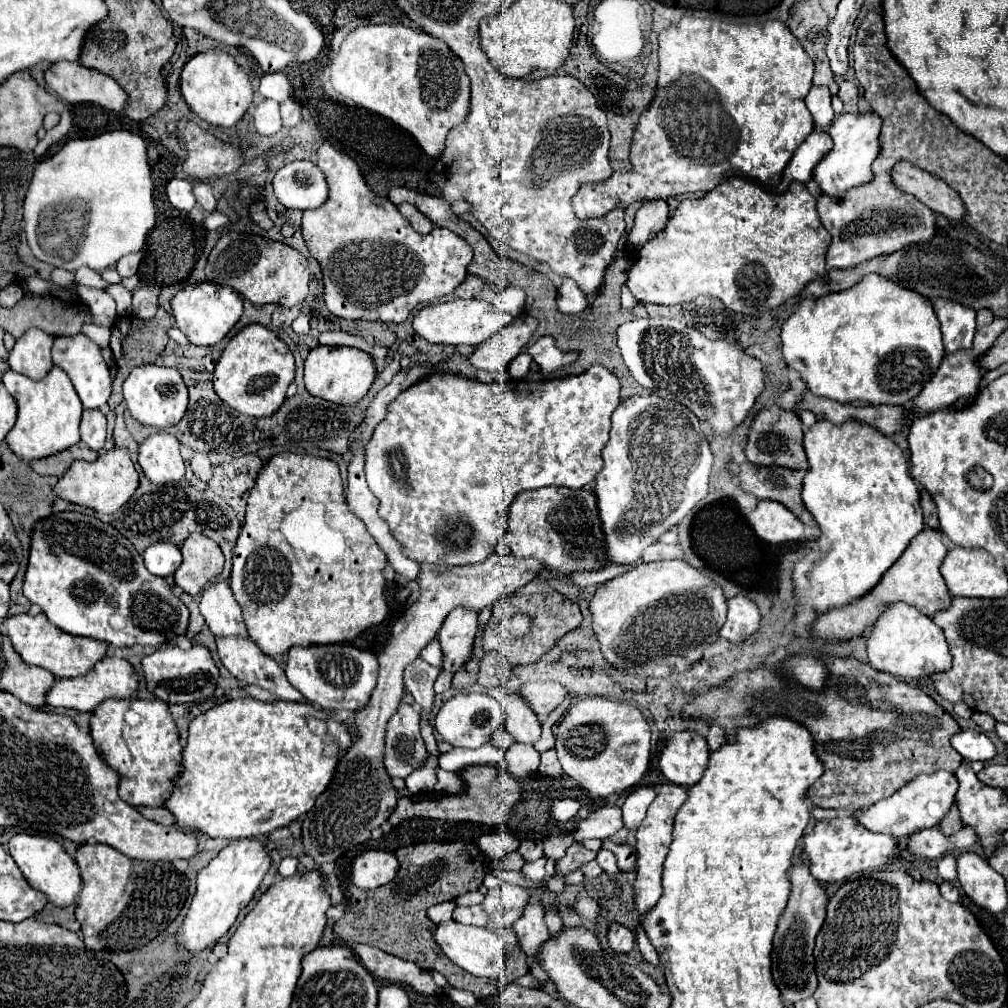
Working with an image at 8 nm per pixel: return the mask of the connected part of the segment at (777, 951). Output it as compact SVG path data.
M797 867L789 869L789 881L791 881L791 895L789 903L779 919L777 933L773 939L773 981L781 991L783 1001L795 1003L799 999L807 999L815 993L817 989L817 977L815 977L815 959L813 959L813 943L815 935L819 933L823 919L825 919L825 909L827 909L827 893L813 883L813 875L809 875L809 867Z

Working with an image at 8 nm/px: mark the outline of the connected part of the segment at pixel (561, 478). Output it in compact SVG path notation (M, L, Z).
M593 365L581 375L563 377L557 381L545 381L545 383L525 383L525 381L507 381L507 383L479 383L475 379L467 377L455 377L449 373L437 373L431 375L427 381L419 381L399 393L387 407L385 419L377 425L365 453L365 475L369 489L379 497L379 515L389 523L389 529L393 537L405 545L405 555L417 559L419 563L449 563L449 565L467 565L467 563L479 563L481 559L487 559L495 547L499 537L505 531L507 525L507 507L519 495L527 489L537 489L545 485L555 487L569 487L569 489L581 489L587 483L595 479L595 475L601 471L601 449L609 441L609 429L611 429L611 415L619 405L619 381L617 377L607 371L603 365Z

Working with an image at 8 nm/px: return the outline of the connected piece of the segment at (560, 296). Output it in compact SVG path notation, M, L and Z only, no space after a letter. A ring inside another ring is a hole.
M565 279L563 285L557 289L557 309L561 313L581 313L585 307L587 307L585 293L581 293L571 279Z

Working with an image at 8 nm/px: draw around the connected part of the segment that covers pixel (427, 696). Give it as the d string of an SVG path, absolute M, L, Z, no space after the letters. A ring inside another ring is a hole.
M417 657L413 663L409 663L403 671L405 689L415 697L417 705L421 707L421 711L425 715L429 715L433 709L433 699L435 699L433 681L437 679L437 675L439 675L439 671L435 667L431 667L429 663L425 663L421 657Z

